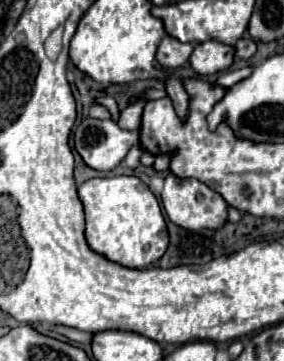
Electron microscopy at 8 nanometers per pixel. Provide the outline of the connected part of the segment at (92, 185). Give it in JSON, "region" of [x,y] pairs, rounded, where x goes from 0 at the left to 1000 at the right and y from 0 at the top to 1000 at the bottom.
{"region":[[[486,490],[310,496],[296,512],[275,518],[275,546],[296,562],[296,584],[303,584],[303,668],[338,701],[380,712],[401,729],[458,740],[458,745],[507,745],[507,740],[549,729],[577,706],[577,695],[592,684],[585,612],[563,590],[556,551],[521,524],[521,512],[500,507]]]}

